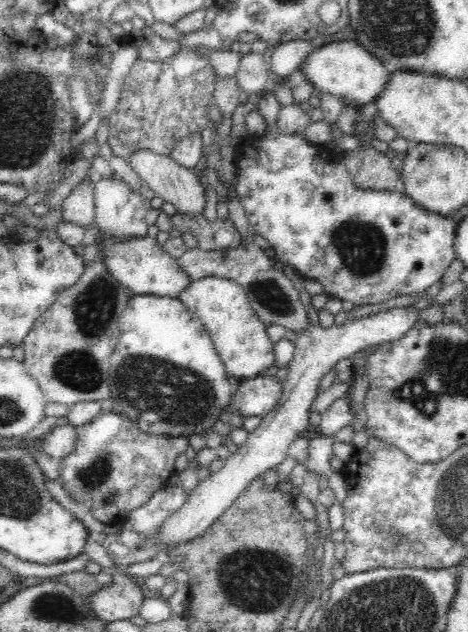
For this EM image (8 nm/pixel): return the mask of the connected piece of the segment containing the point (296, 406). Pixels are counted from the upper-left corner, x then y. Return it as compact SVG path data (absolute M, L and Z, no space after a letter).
M309 306L309 324L303 332L297 334L293 342L294 356L289 366L290 371L285 380L279 404L273 412L262 416L259 427L248 434L247 441L238 448L237 452L229 455L223 467L218 472L212 472L209 478L200 480L193 492L187 498L185 506L179 512L171 514L163 526L161 534L155 540L149 540L136 532L129 530L111 529L106 531L103 546L117 566L127 567L134 562L143 562L149 558L162 557L155 555L160 546L169 542L189 542L193 537L201 535L211 526L211 523L244 491L244 488L254 479L270 468L276 467L288 456L289 446L298 438L300 432L309 428L309 405L316 398L315 389L321 378L342 358L353 357L366 347L399 340L417 323L419 311L413 308L393 308L374 316L363 317L360 320L348 321L343 326L332 325L322 328L319 324L318 310Z

